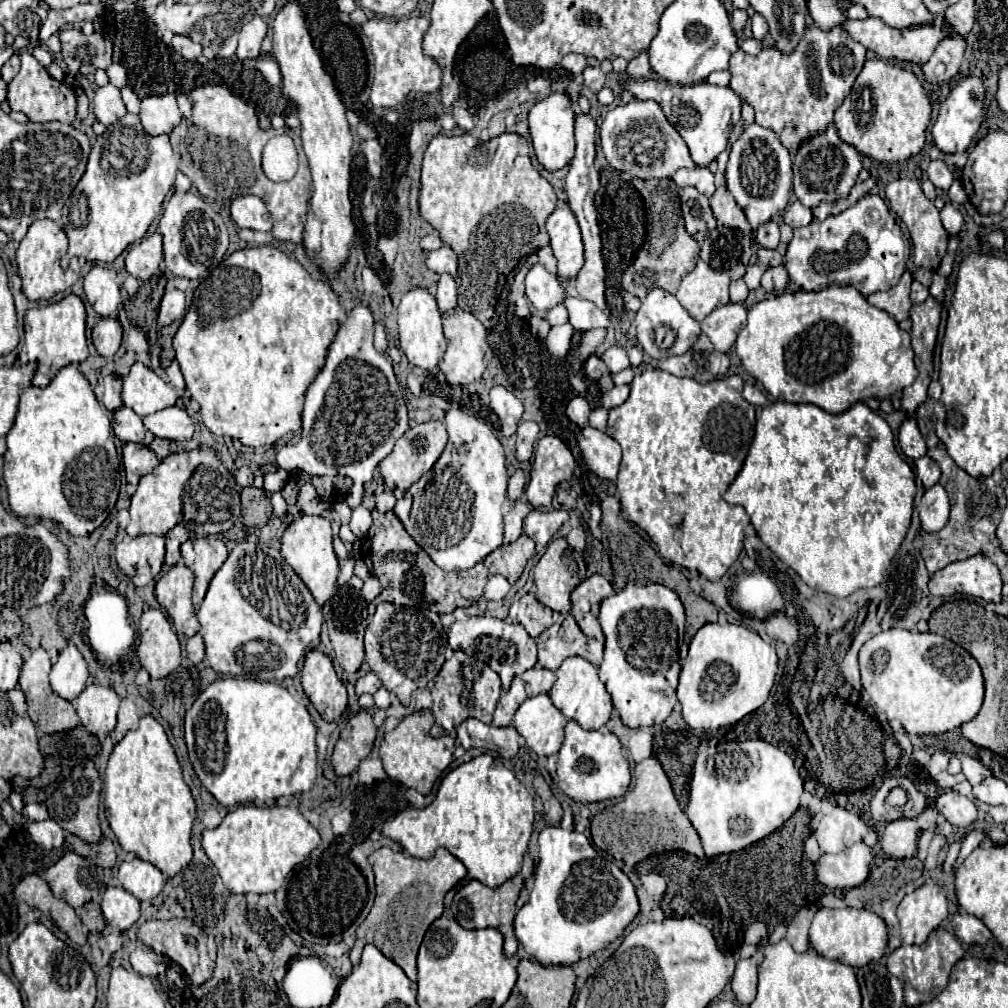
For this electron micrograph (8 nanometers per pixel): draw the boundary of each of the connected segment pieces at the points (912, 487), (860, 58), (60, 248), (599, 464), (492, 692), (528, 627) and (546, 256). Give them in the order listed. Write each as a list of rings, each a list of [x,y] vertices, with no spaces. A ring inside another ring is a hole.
[[[776,400],[770,406],[766,406],[758,420],[756,420],[756,428],[754,428],[754,440],[750,444],[748,456],[744,460],[742,470],[738,472],[736,480],[730,484],[728,492],[724,494],[724,500],[730,504],[740,504],[746,508],[752,526],[756,528],[758,536],[762,538],[762,542],[782,560],[786,562],[794,572],[800,574],[800,578],[814,590],[844,598],[854,594],[860,588],[872,588],[876,584],[882,582],[884,572],[888,570],[892,558],[896,556],[910,520],[912,520],[912,504],[914,504],[914,494],[916,494],[916,482],[914,482],[914,472],[908,466],[908,462],[902,462],[902,456],[896,452],[894,446],[894,434],[890,430],[890,426],[886,424],[884,418],[880,418],[874,410],[870,410],[864,402],[856,402],[850,410],[842,412],[842,414],[828,414],[822,408],[814,406],[814,404],[790,404],[790,402],[782,402]]]
[[[808,26],[804,32],[804,40],[800,40],[800,44],[790,54],[780,52],[776,46],[762,48],[756,56],[750,56],[742,50],[732,54],[728,66],[730,88],[740,96],[740,100],[748,102],[756,110],[756,124],[776,132],[776,138],[788,148],[788,152],[796,154],[796,148],[800,148],[804,140],[818,136],[820,132],[824,132],[824,128],[828,128],[834,122],[834,112],[848,96],[856,76],[864,66],[864,60],[866,48],[852,40],[852,36],[842,26],[836,26],[832,30]]]
[[[36,220],[20,242],[16,250],[16,262],[20,264],[20,276],[22,276],[22,290],[28,300],[50,300],[54,294],[66,290],[64,270],[60,268],[60,260],[68,250],[68,236],[64,236],[64,228],[56,224],[54,220]]]
[[[584,428],[578,434],[578,444],[584,456],[584,462],[604,480],[616,480],[620,466],[620,444],[612,440],[606,432]]]
[[[456,650],[454,656],[448,658],[444,662],[444,666],[440,668],[436,682],[432,686],[432,698],[434,698],[432,712],[450,716],[454,726],[464,722],[466,718],[478,718],[484,724],[490,724],[492,716],[494,716],[496,702],[500,698],[500,692],[502,692],[500,678],[488,664],[474,660],[472,656],[464,654],[462,650]]]
[[[524,594],[520,600],[509,609],[508,620],[522,624],[524,630],[536,638],[546,628],[552,626],[552,610],[542,606],[532,594]]]
[[[550,246],[540,248],[536,254],[538,254],[538,262],[540,262],[548,272],[556,274],[556,258],[554,258],[554,254],[552,254],[552,248],[550,248]]]

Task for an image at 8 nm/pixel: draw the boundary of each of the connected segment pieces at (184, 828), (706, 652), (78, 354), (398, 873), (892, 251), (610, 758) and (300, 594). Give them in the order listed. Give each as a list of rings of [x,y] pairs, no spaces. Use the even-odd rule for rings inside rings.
[[[152,714],[142,716],[138,728],[128,730],[126,736],[114,744],[114,750],[106,766],[106,776],[104,776],[104,806],[106,806],[106,818],[110,822],[110,828],[114,830],[120,846],[126,852],[132,852],[142,860],[154,864],[168,878],[178,874],[186,864],[190,864],[192,860],[190,830],[196,820],[196,802],[190,794],[188,784],[182,778],[182,770],[176,760],[174,748],[168,742],[168,736],[162,724]]]
[[[704,624],[690,642],[676,690],[684,720],[696,730],[716,730],[736,724],[766,702],[776,670],[776,650],[758,632],[738,624]]]
[[[68,294],[62,300],[30,308],[24,316],[24,344],[18,358],[21,363],[36,362],[38,370],[32,378],[34,386],[48,386],[56,372],[68,364],[80,364],[88,358],[86,344],[86,308],[84,302],[76,294]]]
[[[380,848],[370,856],[370,862],[376,874],[376,896],[370,913],[356,931],[356,941],[349,952],[350,962],[356,966],[364,946],[374,944],[386,958],[394,960],[412,982],[416,982],[416,954],[420,942],[428,926],[442,916],[442,900],[446,892],[466,876],[466,866],[446,848],[438,848],[430,860]]]
[[[866,194],[840,214],[830,214],[826,220],[812,218],[808,226],[794,228],[784,256],[784,268],[790,280],[804,290],[854,286],[868,296],[896,286],[906,270],[908,256],[908,242],[886,202],[878,194]]]
[[[578,722],[566,724],[564,744],[558,752],[558,786],[576,802],[600,802],[624,796],[630,786],[630,764],[622,756],[622,744],[612,732],[584,730]]]
[[[246,540],[232,548],[228,560],[214,574],[196,616],[202,626],[200,634],[206,644],[208,664],[220,674],[246,676],[256,680],[284,680],[296,676],[302,654],[314,640],[318,640],[320,626],[324,622],[320,604],[316,604],[306,584],[286,564],[280,550]]]

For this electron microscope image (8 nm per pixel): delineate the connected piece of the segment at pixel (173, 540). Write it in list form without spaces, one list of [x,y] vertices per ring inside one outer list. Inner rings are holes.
[[[176,524],[176,528],[172,528],[168,534],[166,534],[166,564],[168,566],[174,566],[178,562],[182,562],[182,554],[180,554],[180,546],[182,542],[186,542],[190,538],[190,532],[182,526],[182,524]]]

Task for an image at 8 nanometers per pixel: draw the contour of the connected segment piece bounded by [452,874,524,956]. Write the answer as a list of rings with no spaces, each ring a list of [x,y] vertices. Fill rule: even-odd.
[[[516,874],[514,878],[510,878],[508,882],[504,882],[500,888],[488,888],[478,880],[470,880],[466,886],[462,886],[452,902],[452,912],[456,922],[462,928],[474,930],[474,928],[496,928],[502,932],[504,936],[504,954],[512,956],[518,950],[518,940],[514,936],[514,916],[516,916],[516,900],[518,894],[524,886],[524,878],[522,874]]]

